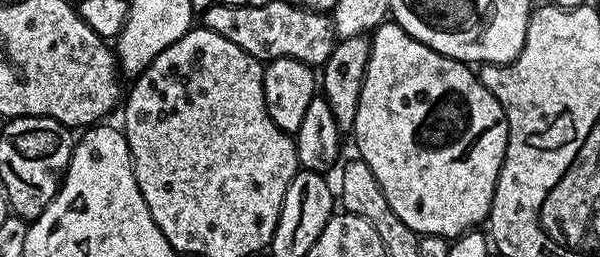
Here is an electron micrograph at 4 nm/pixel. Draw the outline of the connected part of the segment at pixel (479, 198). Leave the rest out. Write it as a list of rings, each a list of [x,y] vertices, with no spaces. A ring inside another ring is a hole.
[[[392,20],[382,22],[376,30],[372,31],[369,38],[369,63],[363,80],[363,92],[359,96],[359,112],[355,112],[355,124],[351,137],[357,141],[356,153],[367,164],[367,168],[375,172],[375,180],[379,180],[379,188],[387,204],[391,204],[391,212],[395,212],[395,216],[399,216],[399,220],[403,220],[403,224],[407,224],[407,228],[411,228],[419,236],[437,234],[441,238],[452,240],[480,227],[489,216],[491,200],[495,196],[495,184],[499,180],[503,156],[507,152],[509,125],[499,100],[495,100],[492,92],[481,83],[480,77],[469,70],[472,69],[466,63],[456,62],[454,58],[448,58],[427,48],[427,44],[412,38],[403,27]]]

